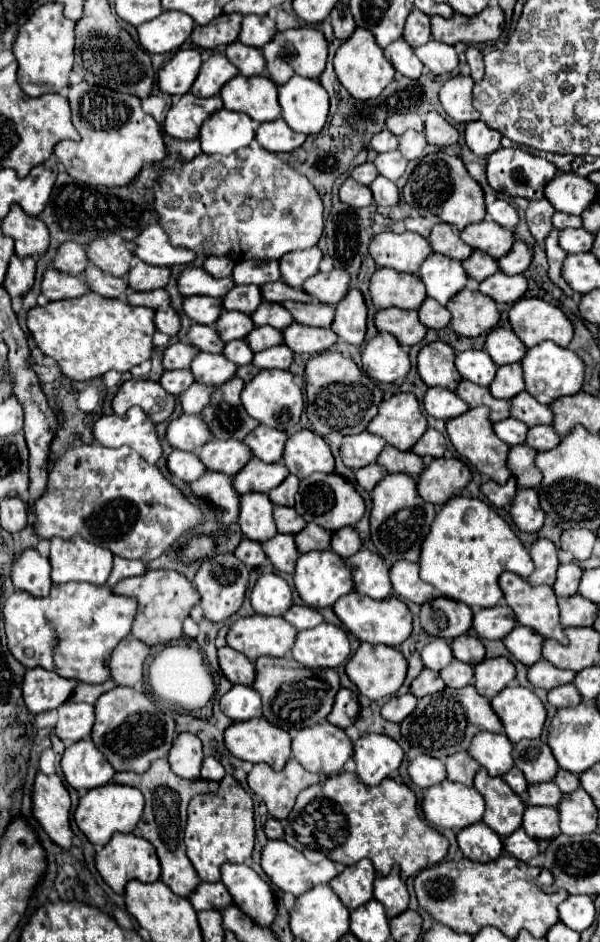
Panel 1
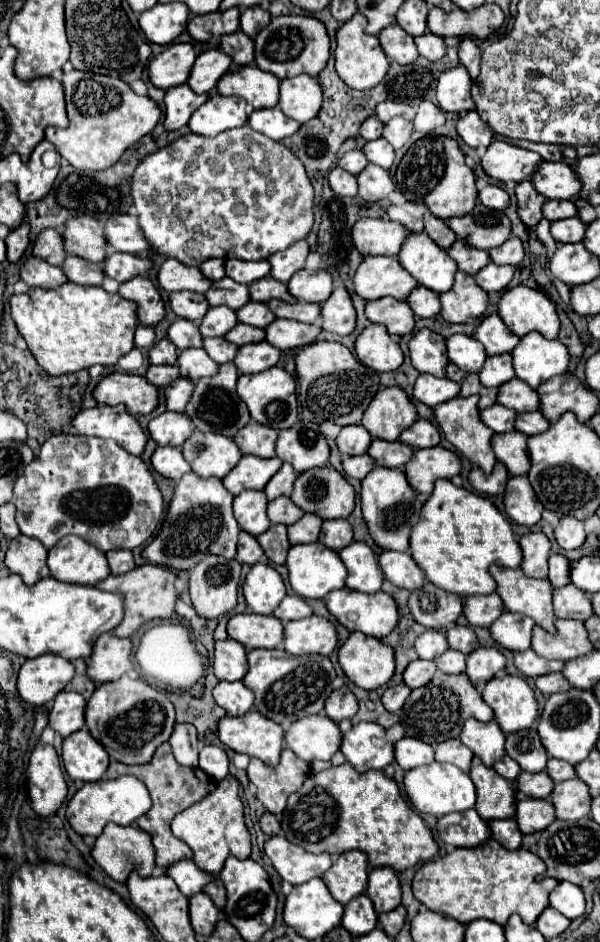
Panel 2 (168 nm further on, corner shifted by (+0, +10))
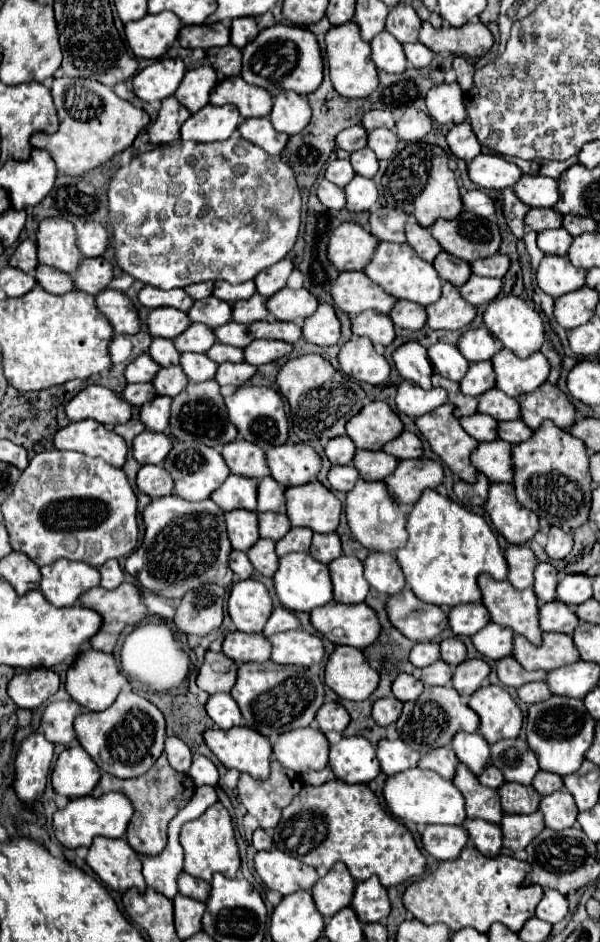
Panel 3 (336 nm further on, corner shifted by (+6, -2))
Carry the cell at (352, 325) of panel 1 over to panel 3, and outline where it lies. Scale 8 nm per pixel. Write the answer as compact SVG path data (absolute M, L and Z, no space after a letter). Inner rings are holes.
M319 304L315 314L303 322L303 338L317 346L333 346L339 340L339 320L329 304Z

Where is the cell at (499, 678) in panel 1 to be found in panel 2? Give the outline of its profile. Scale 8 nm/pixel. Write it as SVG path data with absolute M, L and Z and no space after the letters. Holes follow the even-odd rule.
M477 648L467 656L467 670L471 684L481 692L483 686L505 670L505 656L497 648Z

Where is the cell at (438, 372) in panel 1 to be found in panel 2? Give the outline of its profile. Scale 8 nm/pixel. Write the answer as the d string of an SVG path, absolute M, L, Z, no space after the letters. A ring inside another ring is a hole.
M427 328L419 330L409 342L411 362L419 372L427 372L433 376L445 376L445 368L449 364L445 338Z

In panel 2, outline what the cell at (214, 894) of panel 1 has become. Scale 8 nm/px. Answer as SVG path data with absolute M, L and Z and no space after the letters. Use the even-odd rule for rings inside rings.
M183 860L177 862L175 866L171 866L171 870L167 870L167 874L175 880L175 884L179 886L179 890L189 898L193 894L203 892L203 888L215 880L215 876L199 870L195 866L193 860Z

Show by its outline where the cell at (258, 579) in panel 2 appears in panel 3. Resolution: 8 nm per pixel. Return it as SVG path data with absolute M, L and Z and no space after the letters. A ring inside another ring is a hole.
M249 578L233 584L227 600L227 612L239 632L261 632L271 610L273 600L259 580Z

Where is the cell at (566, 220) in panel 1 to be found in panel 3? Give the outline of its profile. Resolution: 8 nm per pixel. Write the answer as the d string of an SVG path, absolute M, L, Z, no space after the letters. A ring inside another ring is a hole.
M531 208L525 214L527 230L535 230L535 232L547 230L547 228L561 228L561 220L563 216L551 208Z

